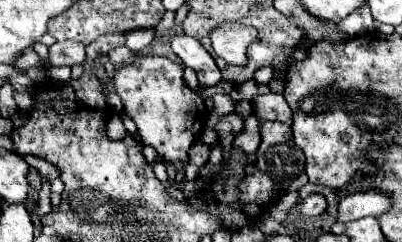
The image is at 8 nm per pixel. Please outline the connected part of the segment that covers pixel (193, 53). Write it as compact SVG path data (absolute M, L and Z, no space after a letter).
M173 34L171 48L183 60L185 66L189 66L197 72L199 84L205 84L205 86L219 84L221 70L217 68L213 56L199 44L199 40L195 40L187 34Z

